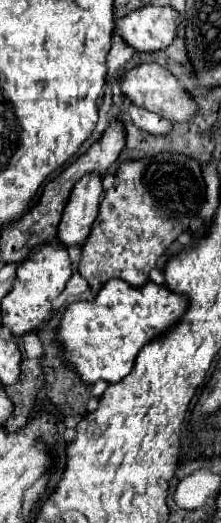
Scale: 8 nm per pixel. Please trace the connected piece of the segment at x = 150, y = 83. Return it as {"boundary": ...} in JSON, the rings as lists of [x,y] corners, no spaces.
{"boundary":[[[153,62],[139,64],[139,66],[131,68],[131,70],[127,70],[127,72],[121,76],[119,84],[121,84],[123,96],[131,98],[133,104],[137,104],[137,106],[141,106],[141,108],[147,108],[147,110],[151,110],[151,112],[155,112],[155,114],[159,114],[159,116],[163,116],[163,118],[167,118],[167,120],[171,120],[171,122],[189,120],[189,118],[195,116],[195,112],[197,112],[195,100],[193,100],[187,92],[183,92],[183,90],[179,88],[179,82],[171,76],[171,72],[165,70],[165,68],[159,66],[159,64],[153,64]]]}

